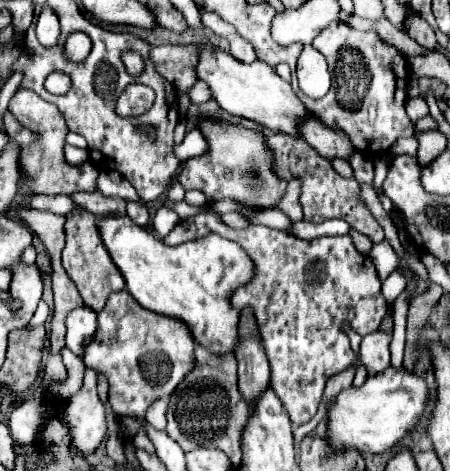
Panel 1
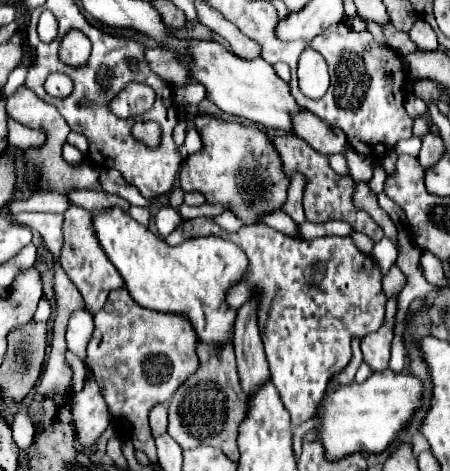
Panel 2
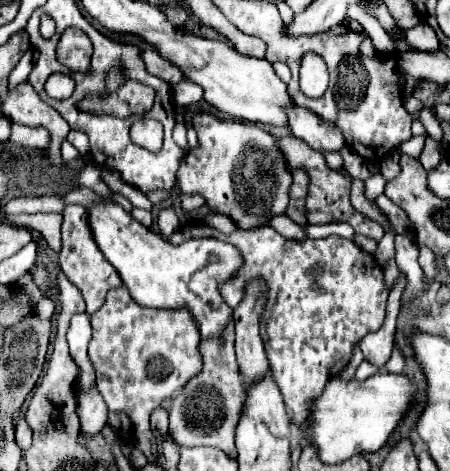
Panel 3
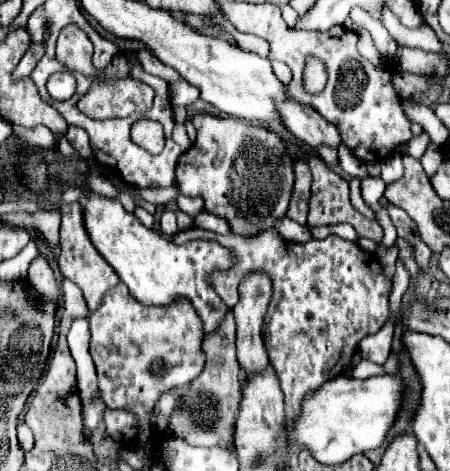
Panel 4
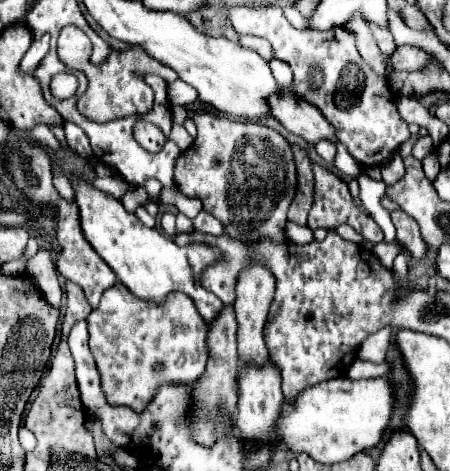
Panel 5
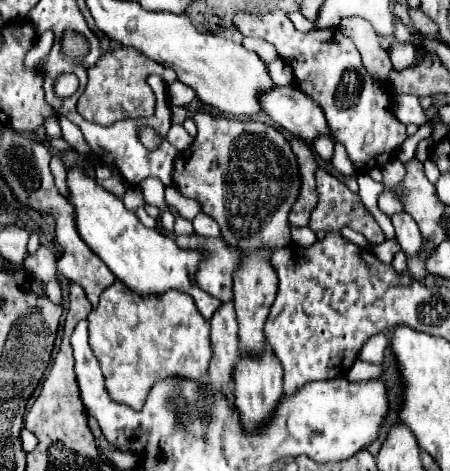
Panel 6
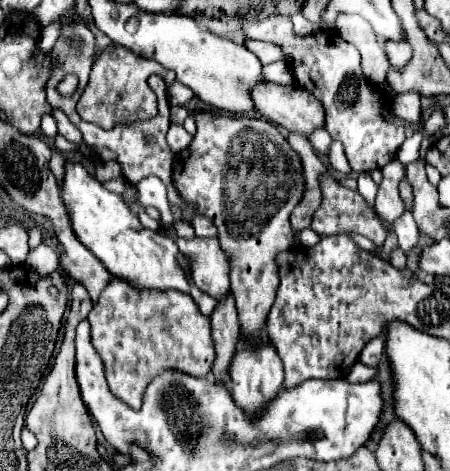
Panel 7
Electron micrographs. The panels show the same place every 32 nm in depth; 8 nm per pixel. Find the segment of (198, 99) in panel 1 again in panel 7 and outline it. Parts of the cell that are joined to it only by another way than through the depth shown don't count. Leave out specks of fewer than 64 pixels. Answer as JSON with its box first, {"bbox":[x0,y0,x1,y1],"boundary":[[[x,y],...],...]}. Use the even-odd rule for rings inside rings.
{"bbox":[168,80,194,104],"boundary":[[[174,80],[168,86],[168,100],[170,100],[170,104],[186,104],[192,96],[194,96],[194,92],[188,86],[180,84],[178,80]]]}

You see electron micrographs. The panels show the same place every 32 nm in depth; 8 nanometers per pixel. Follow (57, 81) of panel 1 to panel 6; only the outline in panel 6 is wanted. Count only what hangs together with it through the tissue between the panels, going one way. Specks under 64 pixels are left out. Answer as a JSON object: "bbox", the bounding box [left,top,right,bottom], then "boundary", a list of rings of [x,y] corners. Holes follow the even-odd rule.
{"bbox":[54,74,78,98],"boundary":[[[64,74],[64,76],[60,76],[60,80],[56,82],[54,90],[56,90],[56,94],[58,94],[60,98],[72,96],[72,94],[78,90],[78,82],[76,82],[76,76],[74,76],[74,74]]]}

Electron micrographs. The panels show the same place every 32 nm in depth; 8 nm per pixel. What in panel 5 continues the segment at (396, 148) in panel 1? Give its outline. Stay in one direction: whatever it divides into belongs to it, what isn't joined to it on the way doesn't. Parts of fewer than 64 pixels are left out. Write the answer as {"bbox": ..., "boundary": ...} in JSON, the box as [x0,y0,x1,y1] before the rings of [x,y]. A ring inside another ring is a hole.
{"bbox":[412,136,432,160],"boundary":[[[424,136],[424,138],[420,138],[416,144],[414,144],[414,150],[412,150],[412,156],[414,158],[418,158],[418,160],[424,160],[426,156],[428,156],[428,152],[432,150],[432,138],[430,136]]]}

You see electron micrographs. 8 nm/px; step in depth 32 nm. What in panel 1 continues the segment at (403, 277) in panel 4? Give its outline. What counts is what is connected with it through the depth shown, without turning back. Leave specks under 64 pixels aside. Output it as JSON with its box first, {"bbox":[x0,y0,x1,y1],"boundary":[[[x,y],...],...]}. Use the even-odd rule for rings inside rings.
{"bbox":[360,332,392,374],"boundary":[[[372,332],[362,338],[360,344],[360,360],[368,368],[368,374],[378,374],[390,366],[390,340],[392,336],[386,332]]]}

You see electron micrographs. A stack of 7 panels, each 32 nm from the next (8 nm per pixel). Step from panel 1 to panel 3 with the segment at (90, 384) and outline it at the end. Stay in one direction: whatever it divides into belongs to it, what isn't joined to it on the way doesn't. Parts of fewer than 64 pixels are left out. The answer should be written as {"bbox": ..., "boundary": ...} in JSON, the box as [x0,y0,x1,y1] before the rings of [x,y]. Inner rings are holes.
{"bbox":[78,388,108,436],"boundary":[[[96,388],[78,394],[78,416],[84,436],[94,436],[106,424],[108,408]]]}

